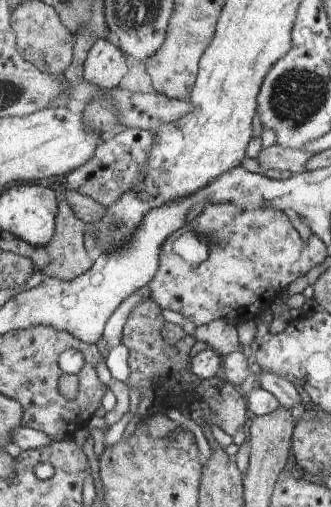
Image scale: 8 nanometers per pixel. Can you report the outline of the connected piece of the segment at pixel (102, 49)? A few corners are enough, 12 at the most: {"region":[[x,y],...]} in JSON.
{"region":[[97,39],[85,81],[117,89],[129,72],[115,39]]}

